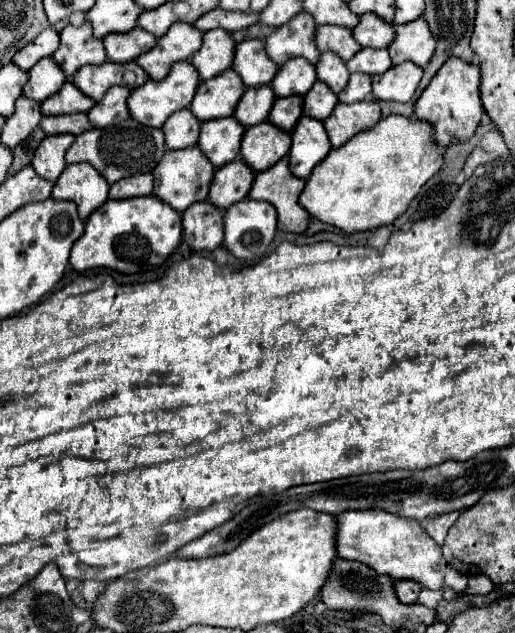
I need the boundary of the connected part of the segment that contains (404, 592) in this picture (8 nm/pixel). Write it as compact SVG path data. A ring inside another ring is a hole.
M396 580L394 590L396 590L396 596L402 604L412 604L412 602L418 600L418 594L420 594L422 586L414 580Z

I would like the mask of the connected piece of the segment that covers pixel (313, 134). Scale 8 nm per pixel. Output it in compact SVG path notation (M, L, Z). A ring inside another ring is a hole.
M302 116L292 130L292 146L290 146L290 172L296 178L308 178L312 168L324 160L330 152L330 140L322 122Z

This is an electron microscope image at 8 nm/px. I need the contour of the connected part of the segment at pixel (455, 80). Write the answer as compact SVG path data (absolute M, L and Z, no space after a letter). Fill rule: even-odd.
M448 58L444 66L436 72L430 84L420 94L414 106L414 118L426 120L432 126L432 142L442 150L450 144L458 144L468 140L478 128L482 116L482 100L480 100L480 70L474 64L468 64L460 58Z

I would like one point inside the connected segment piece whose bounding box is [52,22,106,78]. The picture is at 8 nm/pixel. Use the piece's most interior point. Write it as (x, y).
(77, 48)

